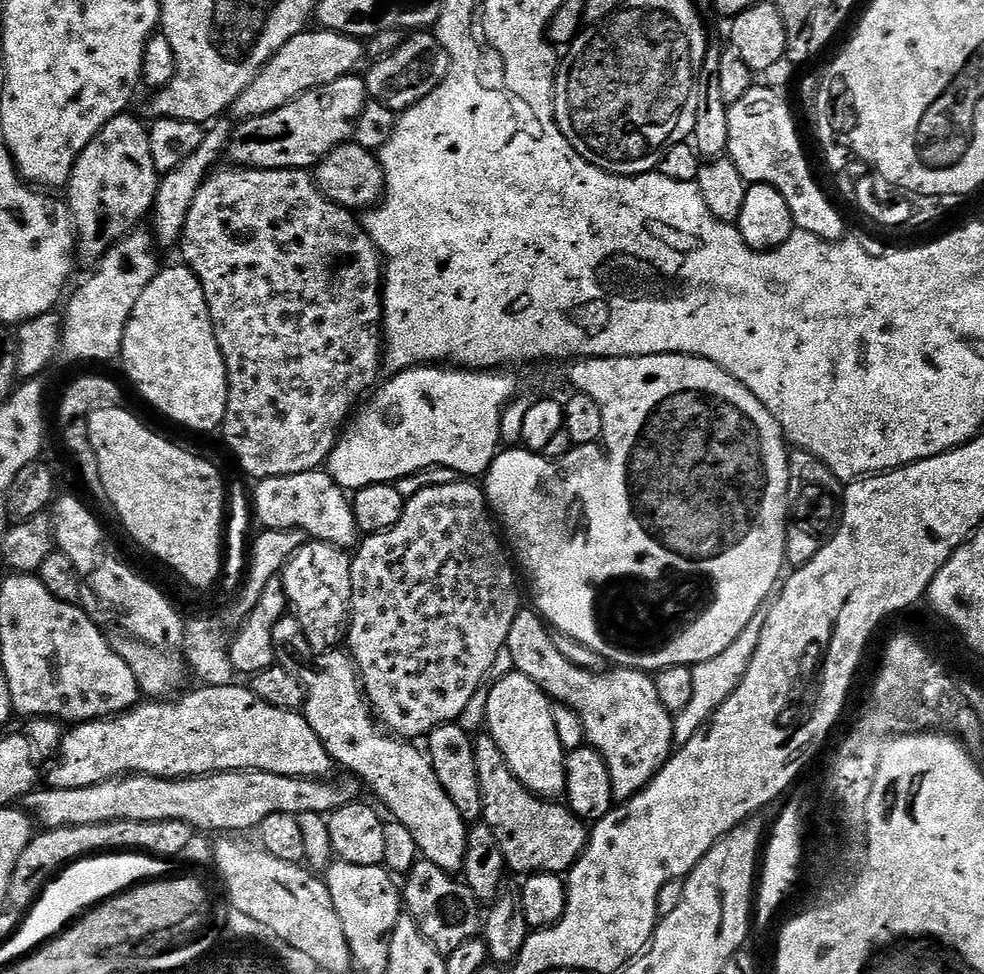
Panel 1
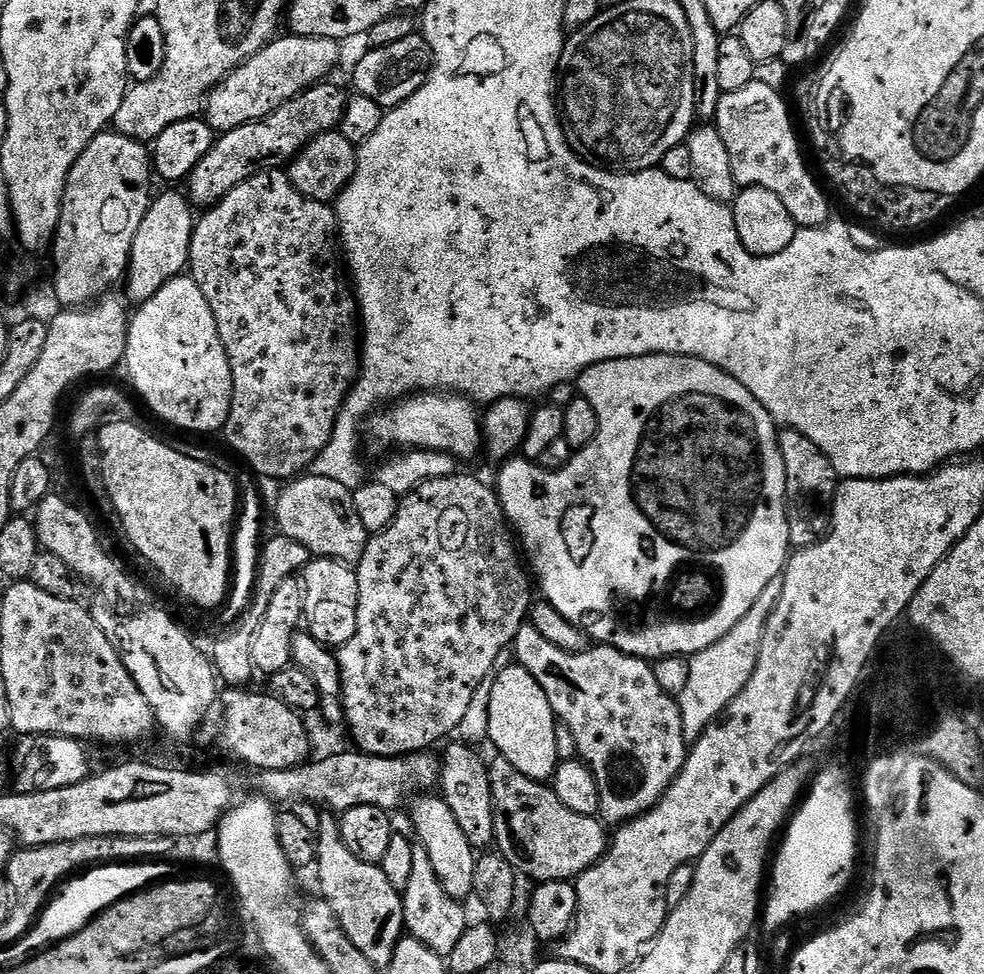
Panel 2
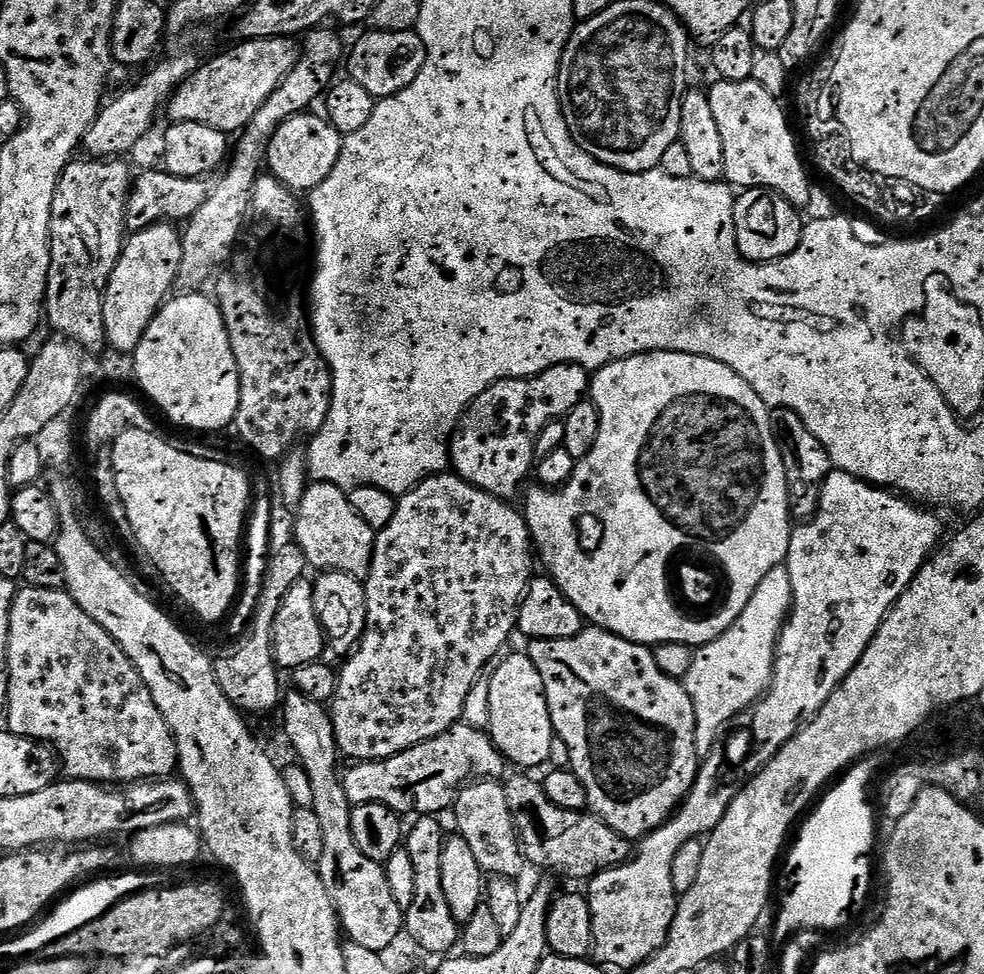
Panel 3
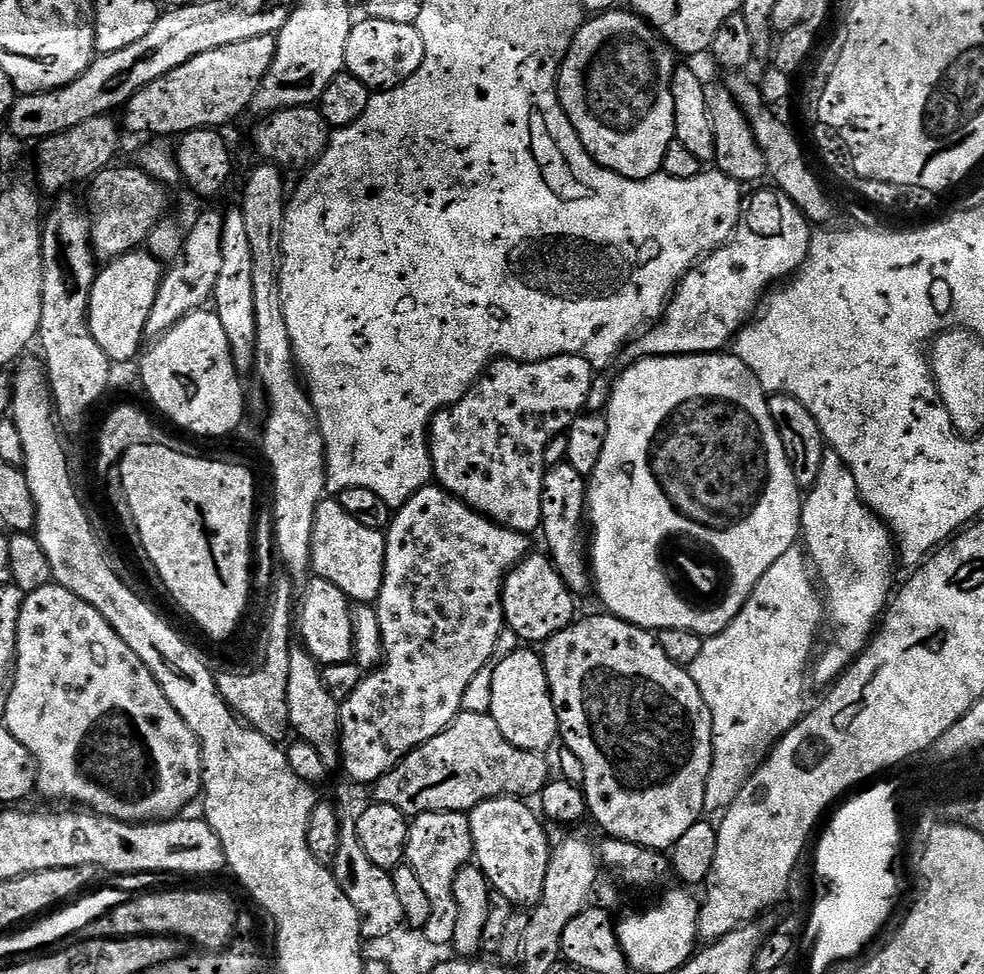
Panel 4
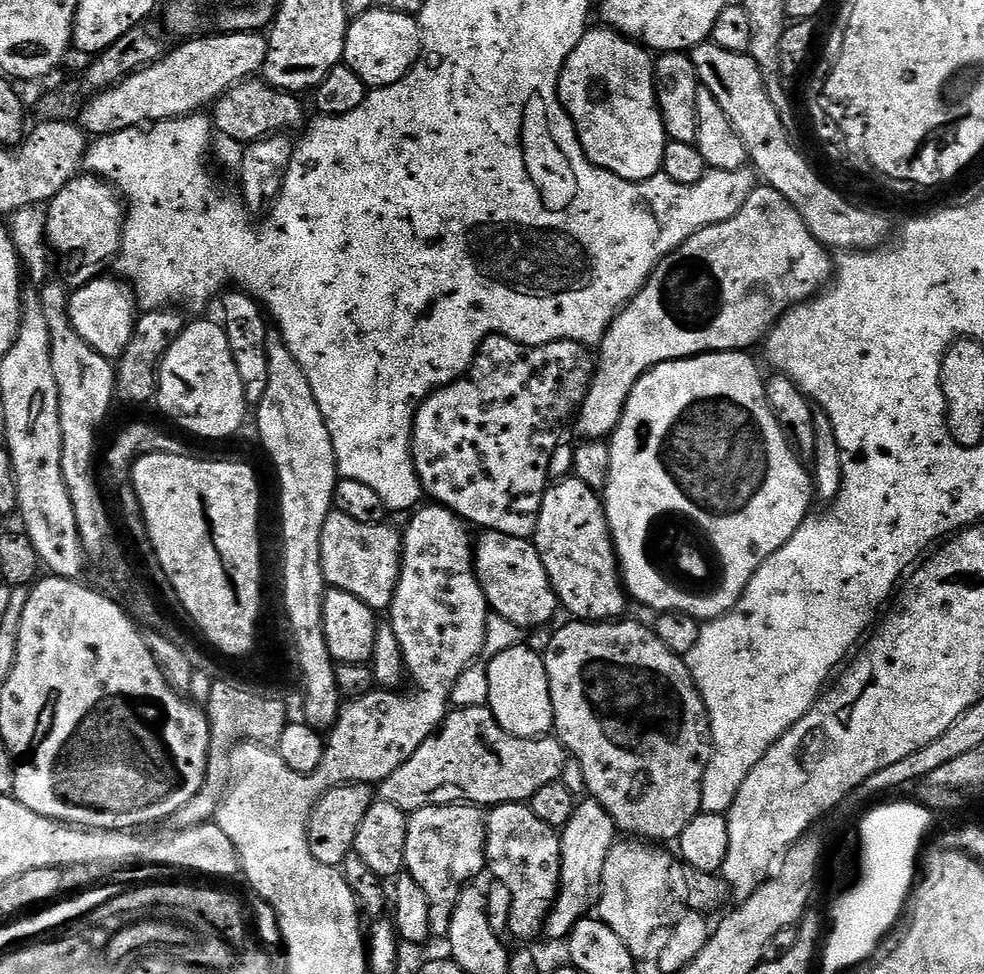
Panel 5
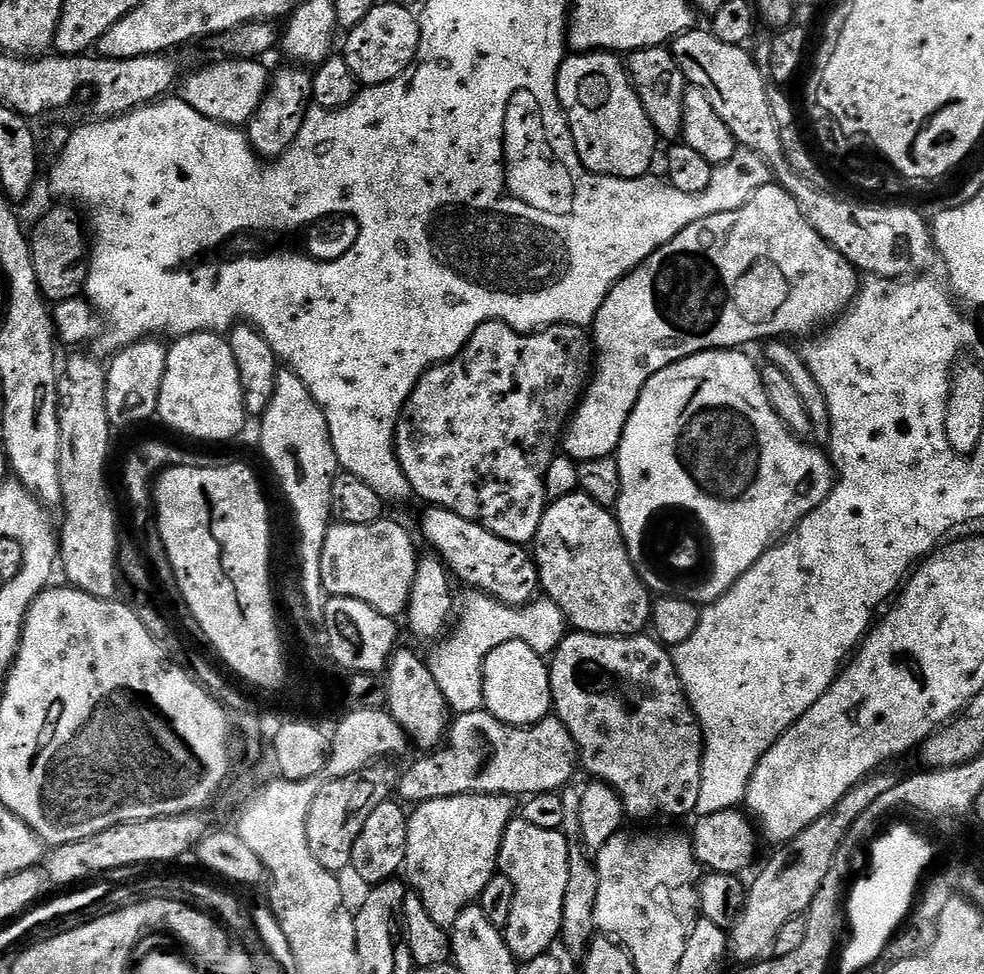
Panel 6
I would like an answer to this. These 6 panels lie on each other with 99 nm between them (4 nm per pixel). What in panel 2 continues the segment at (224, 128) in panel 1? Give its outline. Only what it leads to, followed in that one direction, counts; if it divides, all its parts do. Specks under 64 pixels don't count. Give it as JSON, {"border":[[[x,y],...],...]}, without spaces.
{"border":[[[183,191],[180,192],[164,192],[160,197],[157,195],[149,203],[148,213],[142,218],[142,226],[138,226],[138,234],[134,234],[134,246],[130,250],[128,271],[123,281],[123,291],[133,305],[145,304],[166,282],[187,269],[194,208],[189,197]]]}

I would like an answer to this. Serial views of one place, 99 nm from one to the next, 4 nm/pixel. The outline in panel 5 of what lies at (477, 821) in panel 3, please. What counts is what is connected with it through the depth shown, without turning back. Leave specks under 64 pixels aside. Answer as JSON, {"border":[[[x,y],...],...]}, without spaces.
{"border":[[[524,802],[495,805],[487,813],[484,825],[486,826],[487,871],[489,873],[492,871],[491,879],[495,883],[506,886],[506,890],[510,890],[508,932],[522,940],[520,942],[530,942],[526,940],[532,940],[536,935],[544,932],[544,924],[548,920],[552,904],[560,892],[560,859],[562,858],[560,832],[546,826],[546,822],[541,822],[534,815],[532,807]]]}

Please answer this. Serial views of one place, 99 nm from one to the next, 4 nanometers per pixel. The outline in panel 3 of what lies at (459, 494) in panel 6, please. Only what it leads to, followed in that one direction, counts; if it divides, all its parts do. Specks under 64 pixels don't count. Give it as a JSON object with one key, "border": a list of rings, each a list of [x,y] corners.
{"border":[[[580,364],[550,366],[537,376],[502,379],[490,385],[472,400],[455,425],[450,437],[451,471],[491,496],[515,501],[538,463],[536,443],[542,430],[552,420],[563,420],[589,392],[590,372]]]}

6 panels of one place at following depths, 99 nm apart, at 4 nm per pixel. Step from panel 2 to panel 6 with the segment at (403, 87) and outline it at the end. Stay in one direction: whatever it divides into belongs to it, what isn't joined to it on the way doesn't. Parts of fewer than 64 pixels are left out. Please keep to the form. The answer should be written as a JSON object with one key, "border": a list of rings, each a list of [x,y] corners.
{"border":[[[377,2],[374,10],[350,29],[347,36],[342,55],[361,85],[389,84],[415,64],[420,49],[420,22],[413,9],[403,8],[395,2]]]}

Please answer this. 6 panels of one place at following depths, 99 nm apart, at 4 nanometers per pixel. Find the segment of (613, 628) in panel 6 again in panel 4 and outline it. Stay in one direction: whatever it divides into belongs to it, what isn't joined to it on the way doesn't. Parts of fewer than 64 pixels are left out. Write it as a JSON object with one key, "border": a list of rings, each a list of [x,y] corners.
{"border":[[[567,462],[553,464],[545,471],[544,485],[542,486],[542,518],[540,528],[544,532],[544,540],[548,543],[546,549],[556,573],[566,582],[568,589],[573,594],[589,591],[590,588],[590,556],[586,551],[586,480],[574,470]]]}

